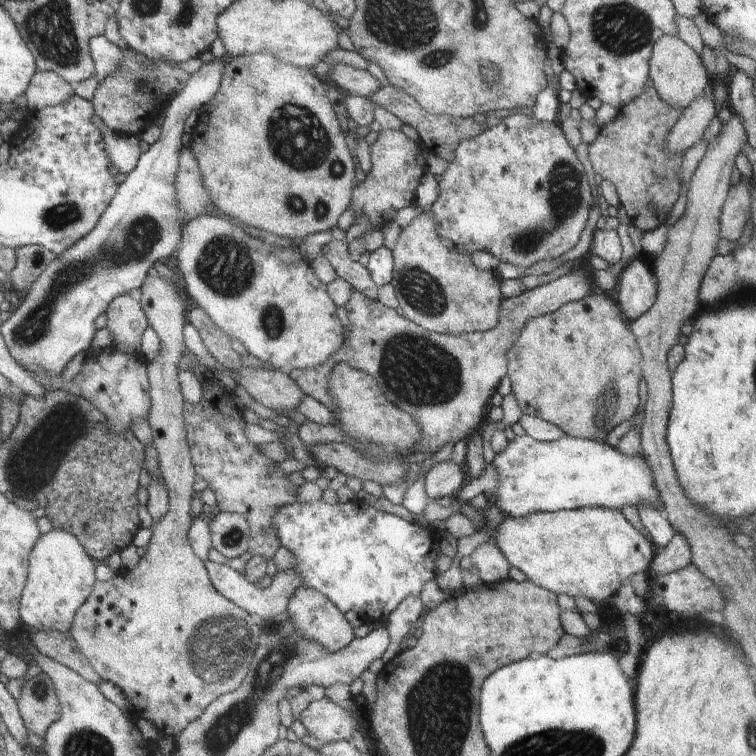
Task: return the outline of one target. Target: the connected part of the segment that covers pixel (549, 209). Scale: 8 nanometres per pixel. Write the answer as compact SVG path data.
M514 113L503 118L493 128L483 131L477 138L465 139L463 142L460 142L455 156L455 160L449 163L445 172L439 177L440 197L431 208L434 212L435 220L438 222L439 234L442 236L442 241L447 245L447 248L457 252L471 254L480 250L487 250L498 261L503 260L503 262L509 262L517 270L521 271L538 260L549 261L556 259L577 244L579 233L583 230L583 226L585 226L590 207L592 206L591 194L587 177L575 155L575 150L565 140L557 122L540 121L535 116L528 117Z

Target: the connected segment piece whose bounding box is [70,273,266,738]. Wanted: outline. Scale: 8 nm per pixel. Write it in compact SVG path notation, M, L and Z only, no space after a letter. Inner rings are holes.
M153 273L146 280L141 288L141 306L145 311L148 318L148 323L153 327L157 334L160 336L162 342L162 349L159 356L152 362L148 363L148 375L150 376L150 383L152 386L151 398L153 401L152 409L150 410L150 422L153 432L153 444L158 448L160 454L160 465L162 470L162 477L166 481L168 487L168 495L170 498L170 509L166 512L166 515L155 522L153 525L152 536L150 542L147 544L148 549L146 553L141 557L137 568L130 570L122 570L117 572L116 575L108 581L97 581L94 586L94 592L87 599L87 602L78 610L78 614L75 615L74 623L70 633L72 637L78 642L80 651L87 656L89 662L93 665L93 668L99 673L103 681L109 681L117 684L117 686L129 696L131 704L133 704L133 718L145 718L150 720L160 736L173 736L176 738L179 736L188 723L197 720L206 710L210 704L213 704L220 696L230 693L231 691L237 690L246 679L249 674L250 666L252 665L253 656L255 656L255 650L259 646L259 636L266 631L266 627L261 627L259 624L253 622L253 616L247 610L243 610L240 606L237 606L234 602L231 602L228 598L225 598L224 594L221 594L212 583L209 569L204 560L199 558L198 553L194 551L192 542L190 540L190 532L192 530L192 524L194 518L191 517L191 502L193 502L193 496L195 496L195 476L196 468L194 460L192 459L192 453L190 452L190 446L188 441L188 432L186 429L186 420L184 417L184 394L182 393L182 384L180 380L179 362L185 355L185 324L187 324L187 306L179 294L179 289L175 288L171 284L167 284L165 280L157 277L157 274Z

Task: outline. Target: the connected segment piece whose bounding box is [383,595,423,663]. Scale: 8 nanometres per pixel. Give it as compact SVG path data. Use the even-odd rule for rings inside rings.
M416 595L406 598L399 605L399 608L390 614L390 618L384 622L384 625L390 632L392 645L385 653L384 663L392 662L402 652L401 642L411 632L411 628L415 627L415 623L421 618L421 614L423 614L423 602Z

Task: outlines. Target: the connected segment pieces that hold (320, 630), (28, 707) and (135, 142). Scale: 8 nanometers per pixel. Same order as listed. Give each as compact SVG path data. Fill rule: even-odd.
M305 585L299 587L295 594L288 599L286 621L295 624L304 637L315 641L332 653L347 648L355 640L353 626L345 618L344 612L341 612L341 609L322 592Z
M45 673L22 682L18 707L31 732L41 738L62 715L58 691L54 680Z
M108 131L110 132L103 136L107 150L110 152L112 164L118 168L119 172L128 175L139 164L142 155L141 148L139 148L141 138L139 136L132 138L129 135Z

